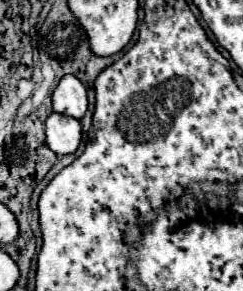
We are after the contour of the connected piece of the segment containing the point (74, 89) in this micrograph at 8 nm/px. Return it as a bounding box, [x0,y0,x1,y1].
[53,76,87,120]

